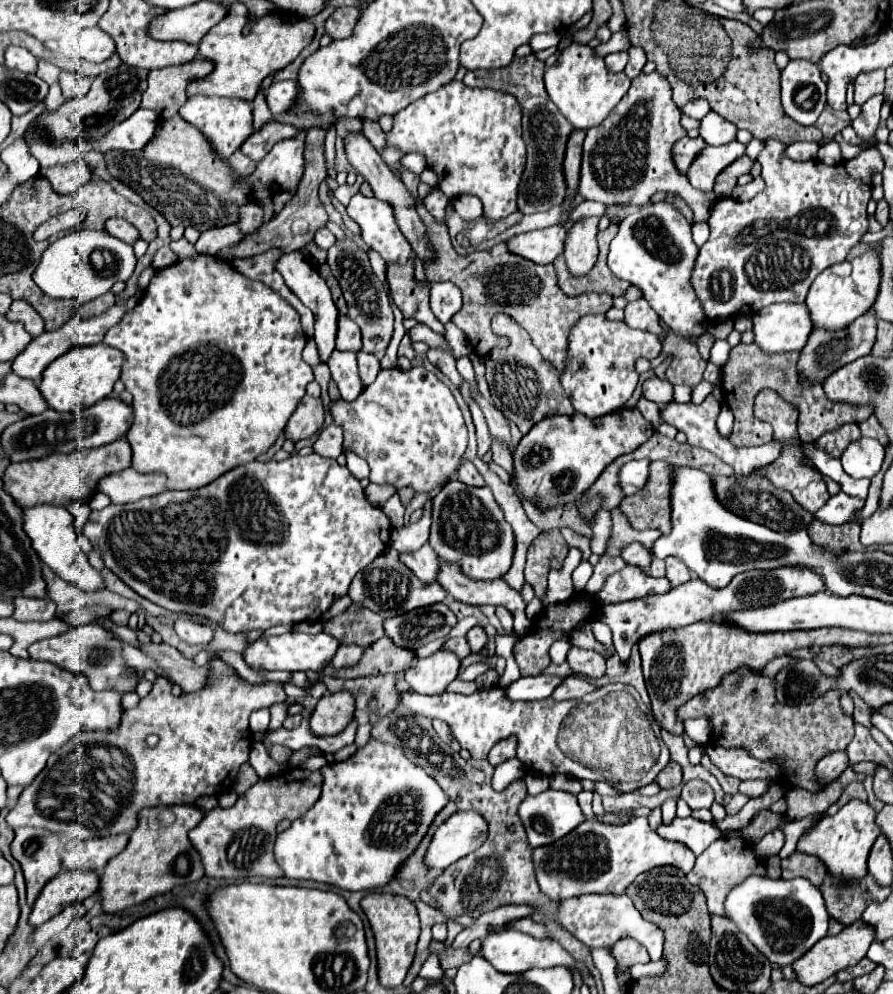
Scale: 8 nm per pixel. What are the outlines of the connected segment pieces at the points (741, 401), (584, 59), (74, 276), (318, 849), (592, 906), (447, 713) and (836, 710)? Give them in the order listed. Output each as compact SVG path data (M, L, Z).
M739 343L737 347L731 349L727 363L721 367L721 391L723 391L723 399L729 405L729 409L735 415L735 427L729 435L729 441L735 447L753 447L753 445L765 445L773 439L773 429L769 429L769 423L763 423L759 419L755 419L753 415L753 399L759 393L759 389L775 389L785 401L795 403L795 407L799 409L799 421L797 421L797 429L799 429L799 439L801 441L815 441L819 439L823 433L835 431L847 423L861 423L865 421L873 409L867 405L849 405L849 403L833 403L833 401L825 401L825 393L823 387L819 383L811 385L809 383L801 383L797 379L797 365L799 353L783 353L783 355L765 355L759 347L753 345L745 345Z
M571 43L567 49L563 49L557 63L545 71L545 89L549 99L575 129L583 131L601 125L613 111L615 103L627 93L629 85L631 79L625 73L609 73L603 59L597 57L589 45L581 43Z
M79 229L55 239L45 249L41 263L33 273L33 281L53 299L77 299L79 303L87 303L107 293L113 283L127 281L133 275L135 265L137 257L129 243L113 237L107 229Z
M371 739L353 757L341 763L331 763L321 769L323 793L319 801L293 825L277 835L275 861L289 879L311 879L329 883L349 891L365 891L383 887L399 869L401 861L413 853L435 813L447 803L441 787L417 765L413 765L399 747Z
M579 895L573 899L565 899L559 905L557 919L567 931L571 931L579 941L583 941L591 949L611 947L619 937L629 935L647 947L651 961L657 961L663 953L665 933L661 931L661 927L655 927L655 923L641 919L641 913L633 907L627 895Z
M499 687L475 691L473 695L461 695L461 693L441 693L441 695L419 695L419 693L401 693L399 703L403 707L409 707L413 713L425 715L429 719L441 719L449 725L453 737L459 741L463 749L471 753L473 759L487 759L487 753L491 747L509 735L517 735L517 759L525 763L529 771L537 771L543 775L555 775L555 773L569 773L579 779L591 779L599 781L601 775L597 771L589 771L589 767L583 767L581 763L569 759L557 745L557 731L565 715L577 705L577 699L571 701L509 701Z
M739 667L723 675L721 683L701 695L695 695L677 709L681 721L705 717L711 723L709 743L725 749L743 747L757 759L779 759L783 769L779 783L803 787L811 793L821 791L813 769L815 763L833 751L843 751L853 739L853 717L847 717L839 705L839 691L827 691L811 705L785 706L775 699L775 679L757 673L751 667Z

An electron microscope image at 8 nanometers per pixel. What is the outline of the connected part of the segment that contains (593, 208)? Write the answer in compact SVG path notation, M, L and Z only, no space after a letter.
M585 200L581 202L571 213L570 219L577 221L588 216L602 217L605 214L607 207L602 203Z

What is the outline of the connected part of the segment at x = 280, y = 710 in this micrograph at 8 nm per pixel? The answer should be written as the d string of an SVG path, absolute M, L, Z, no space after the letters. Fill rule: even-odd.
M285 702L274 704L270 707L269 730L276 730L282 727L284 720L288 716L288 708L289 706Z

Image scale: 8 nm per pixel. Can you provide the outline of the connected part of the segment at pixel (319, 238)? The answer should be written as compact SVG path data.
M323 227L323 229L319 229L319 231L315 233L315 243L317 243L321 249L325 249L325 251L327 251L335 241L337 241L335 235L333 235L327 227Z

